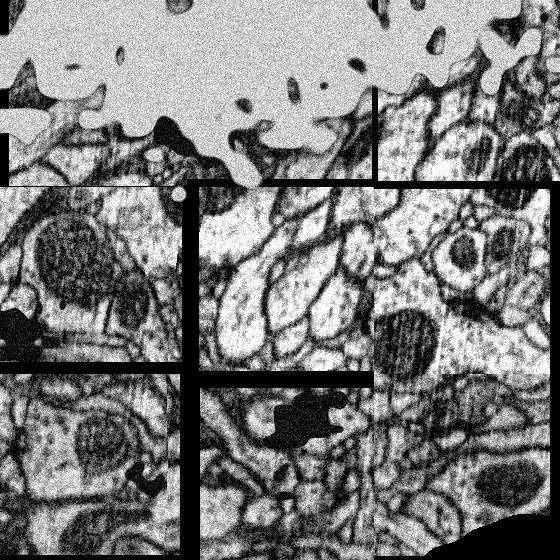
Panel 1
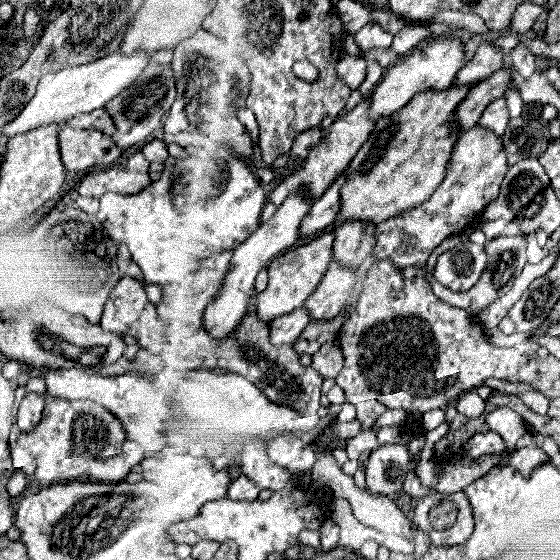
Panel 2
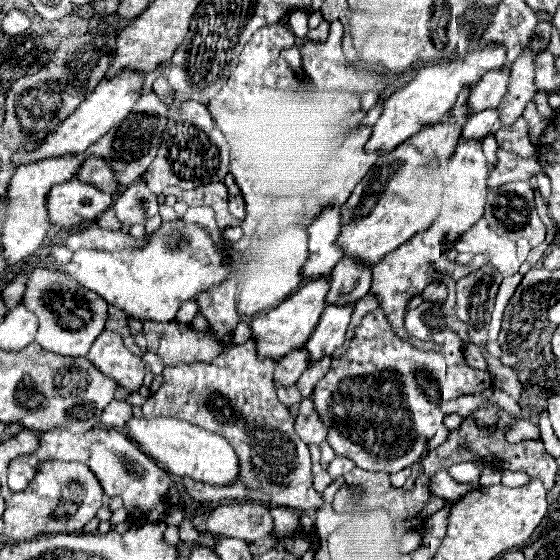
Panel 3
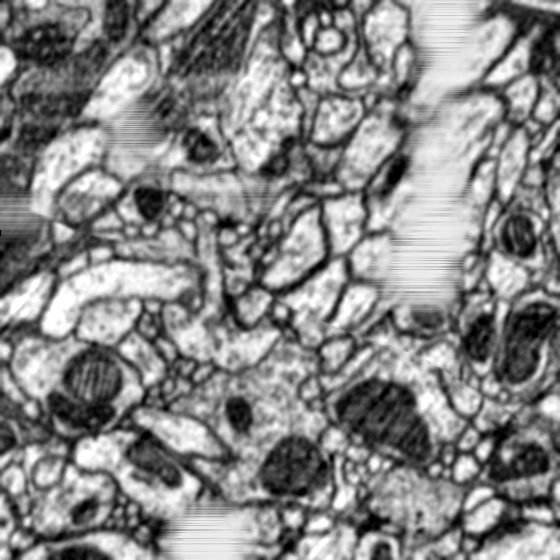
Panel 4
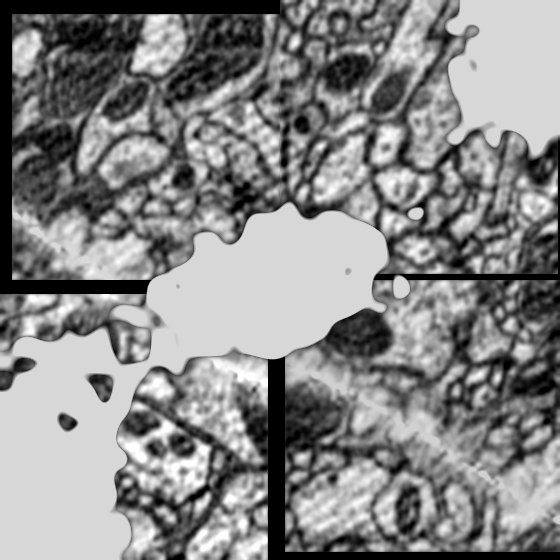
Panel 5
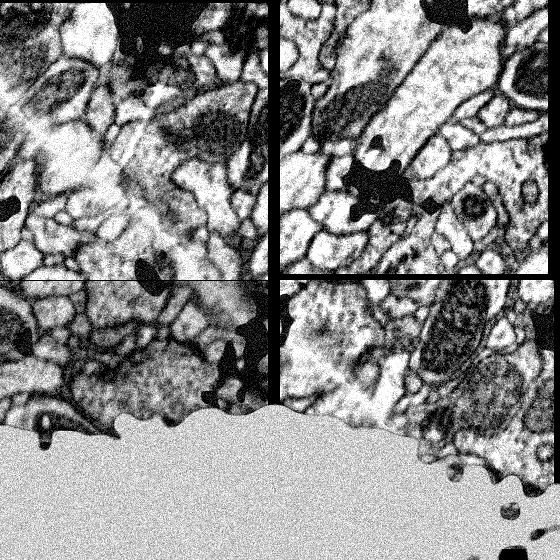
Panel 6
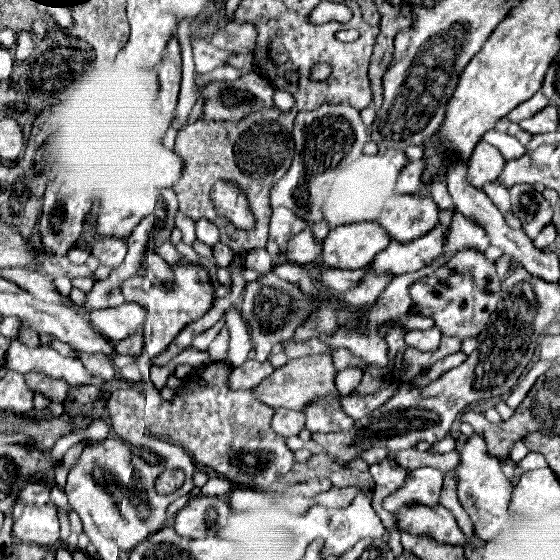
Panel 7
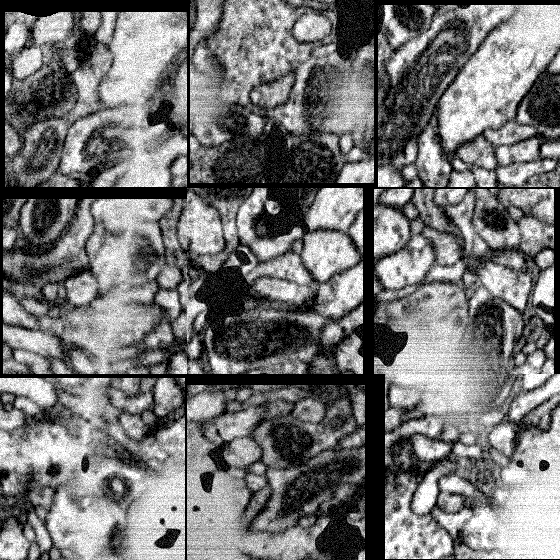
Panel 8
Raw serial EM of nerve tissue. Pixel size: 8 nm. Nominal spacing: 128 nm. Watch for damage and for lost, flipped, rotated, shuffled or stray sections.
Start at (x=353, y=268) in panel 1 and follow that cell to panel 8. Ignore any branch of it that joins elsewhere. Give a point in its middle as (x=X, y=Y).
(x=385, y=229)

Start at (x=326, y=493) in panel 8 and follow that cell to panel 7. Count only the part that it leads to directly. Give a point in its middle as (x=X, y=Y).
(x=505, y=349)

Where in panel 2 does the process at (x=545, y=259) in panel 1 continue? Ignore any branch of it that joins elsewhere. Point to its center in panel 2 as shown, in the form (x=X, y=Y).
(x=534, y=251)

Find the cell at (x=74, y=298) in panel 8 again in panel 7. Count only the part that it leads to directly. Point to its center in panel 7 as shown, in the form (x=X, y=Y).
(x=111, y=253)

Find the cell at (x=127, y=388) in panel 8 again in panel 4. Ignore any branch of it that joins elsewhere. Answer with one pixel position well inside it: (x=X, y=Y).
(x=212, y=336)

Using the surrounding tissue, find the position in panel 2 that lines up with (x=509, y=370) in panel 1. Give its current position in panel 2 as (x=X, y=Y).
(x=531, y=380)

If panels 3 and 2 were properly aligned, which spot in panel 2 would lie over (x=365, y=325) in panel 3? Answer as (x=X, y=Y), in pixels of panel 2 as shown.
(x=383, y=268)

